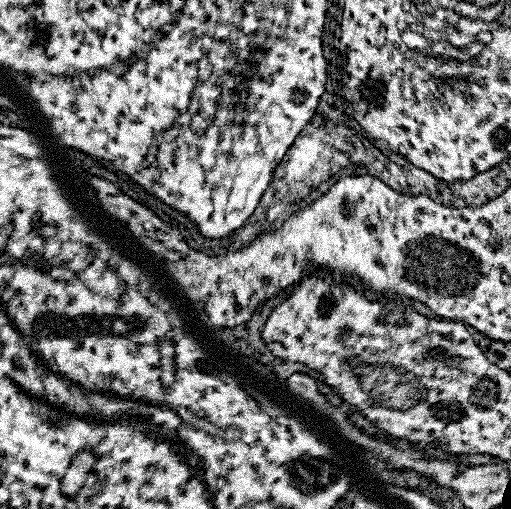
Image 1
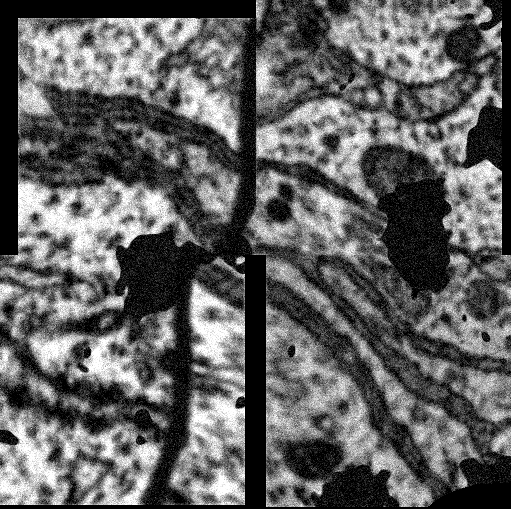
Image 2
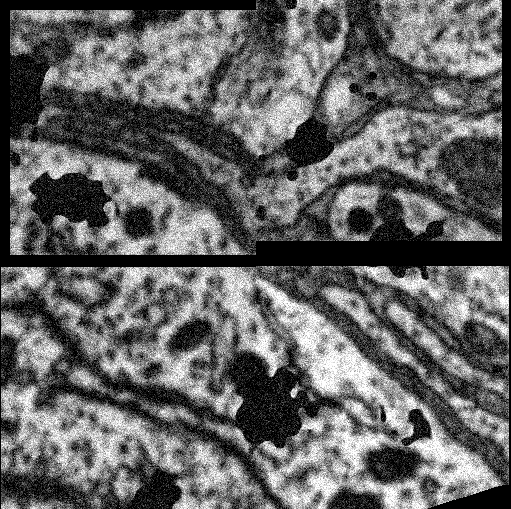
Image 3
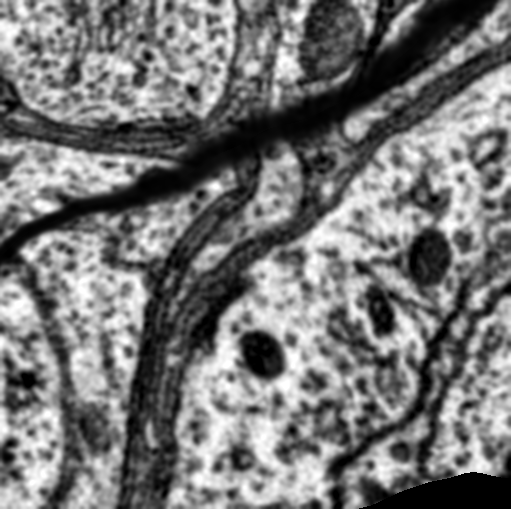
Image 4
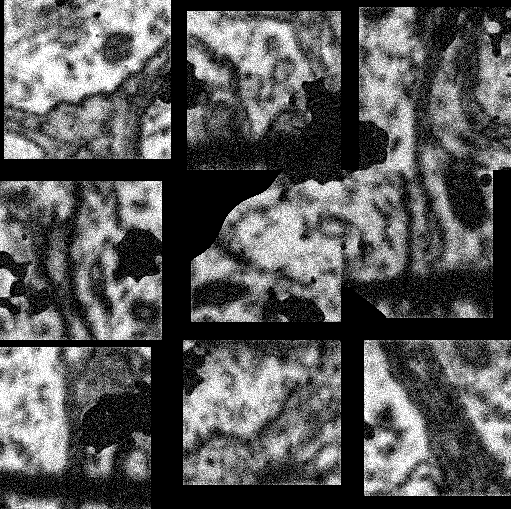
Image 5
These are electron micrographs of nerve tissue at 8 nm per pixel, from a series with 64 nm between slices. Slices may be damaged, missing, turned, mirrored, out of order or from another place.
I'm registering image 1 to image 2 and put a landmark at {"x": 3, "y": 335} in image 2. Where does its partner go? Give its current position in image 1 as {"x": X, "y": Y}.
{"x": 21, "y": 327}

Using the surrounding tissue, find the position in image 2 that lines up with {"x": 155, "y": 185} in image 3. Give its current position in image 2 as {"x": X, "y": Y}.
{"x": 109, "y": 173}

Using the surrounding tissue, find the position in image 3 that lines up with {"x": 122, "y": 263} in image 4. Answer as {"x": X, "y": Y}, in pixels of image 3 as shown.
{"x": 216, "y": 75}

